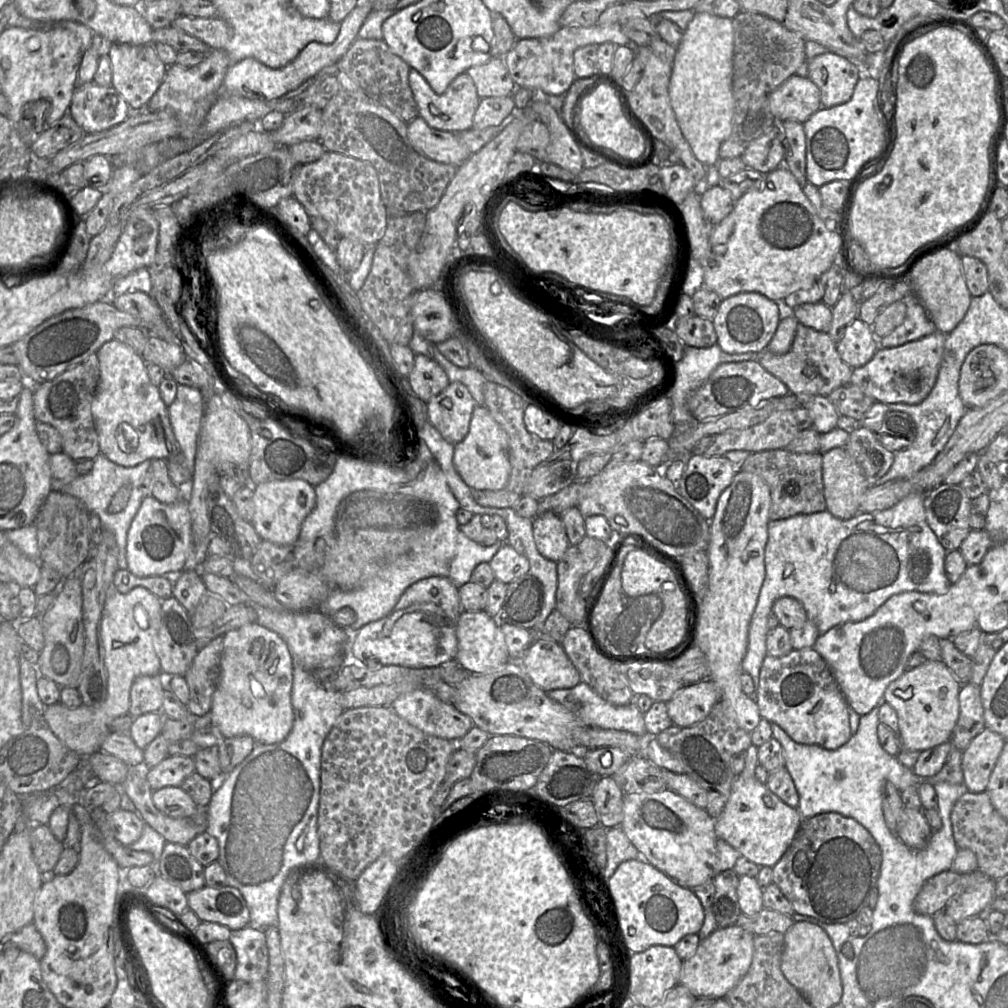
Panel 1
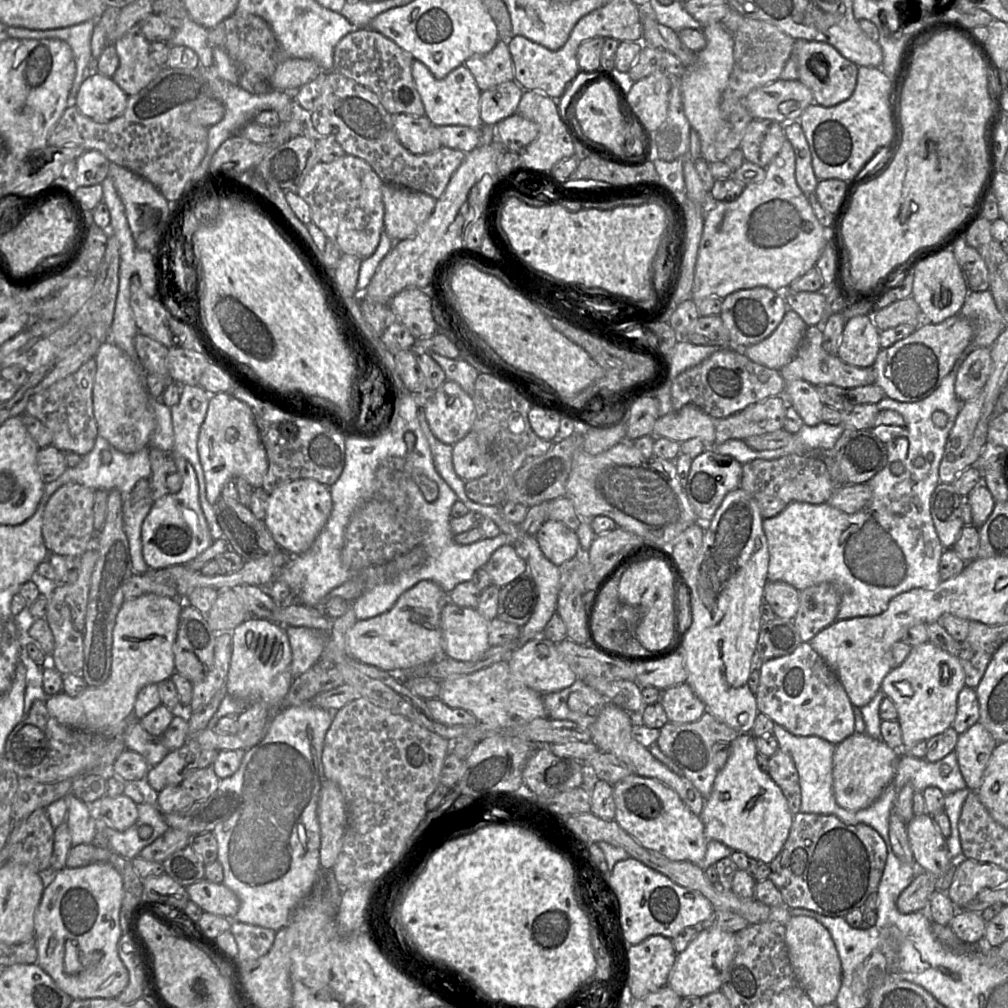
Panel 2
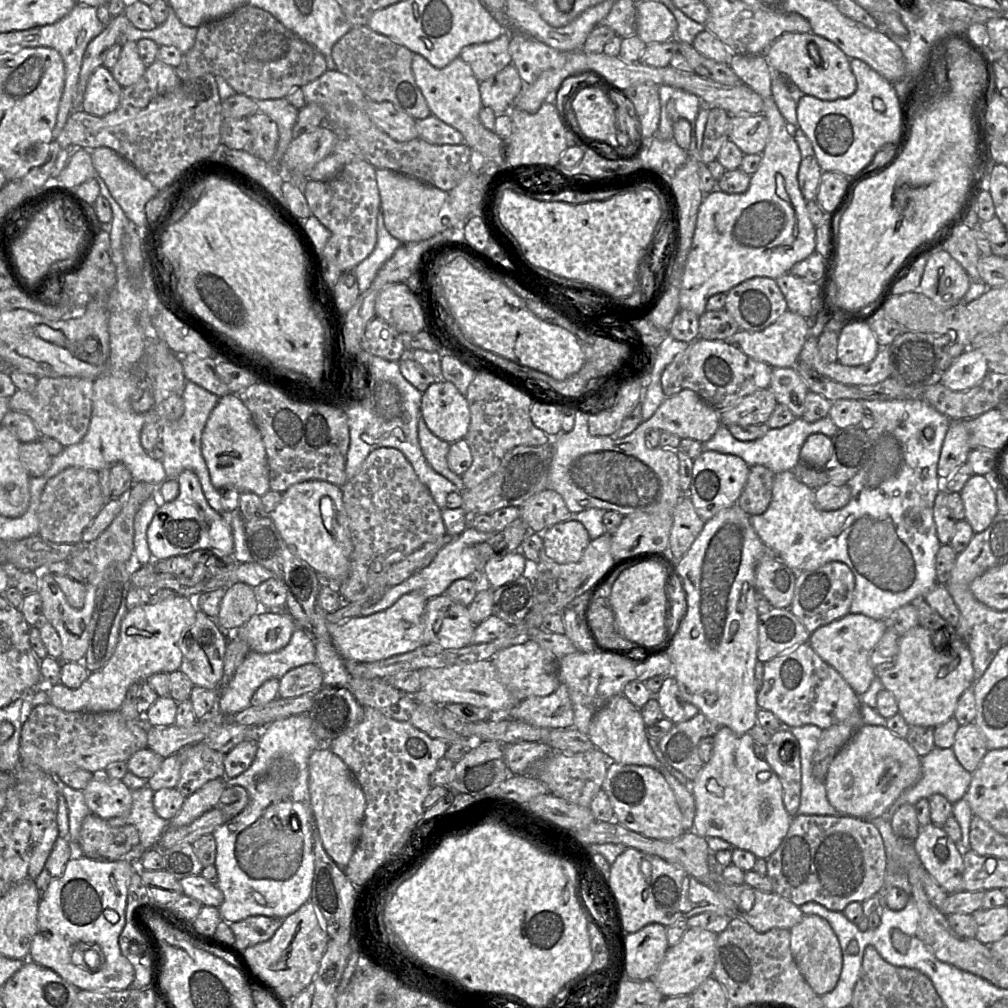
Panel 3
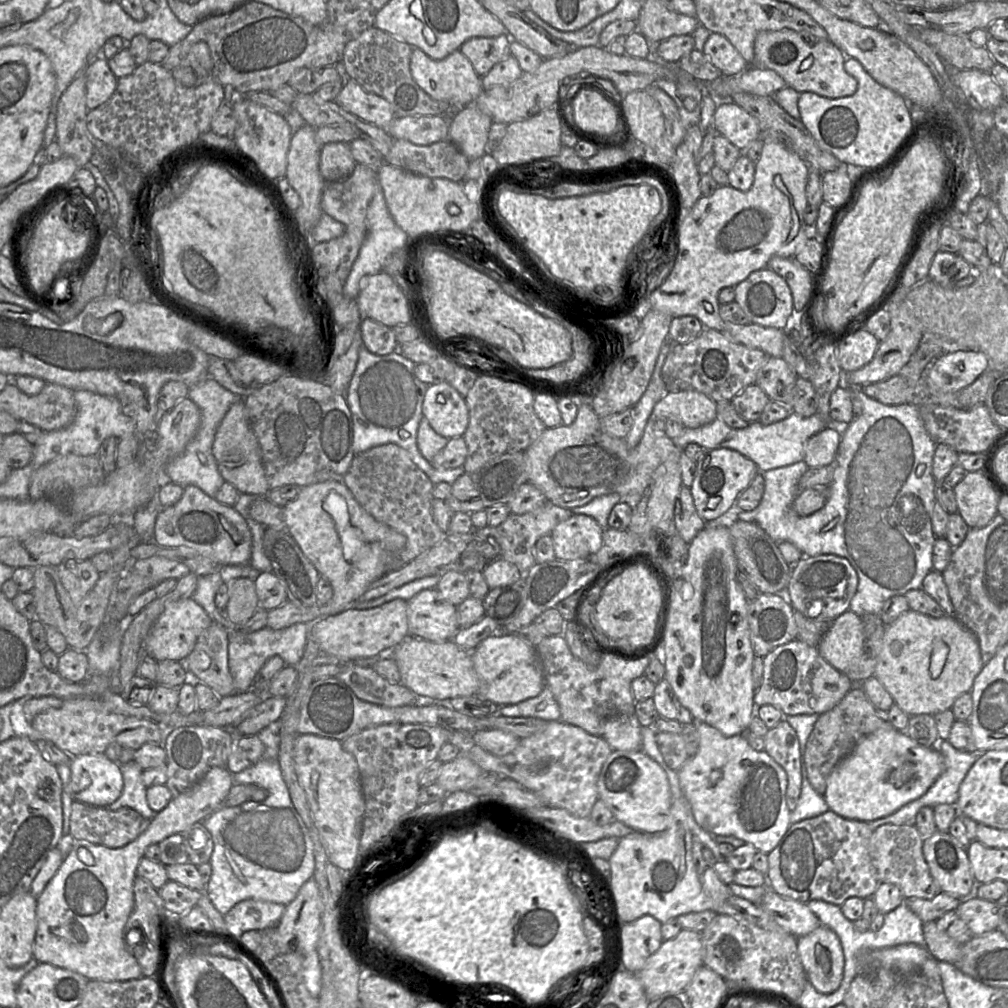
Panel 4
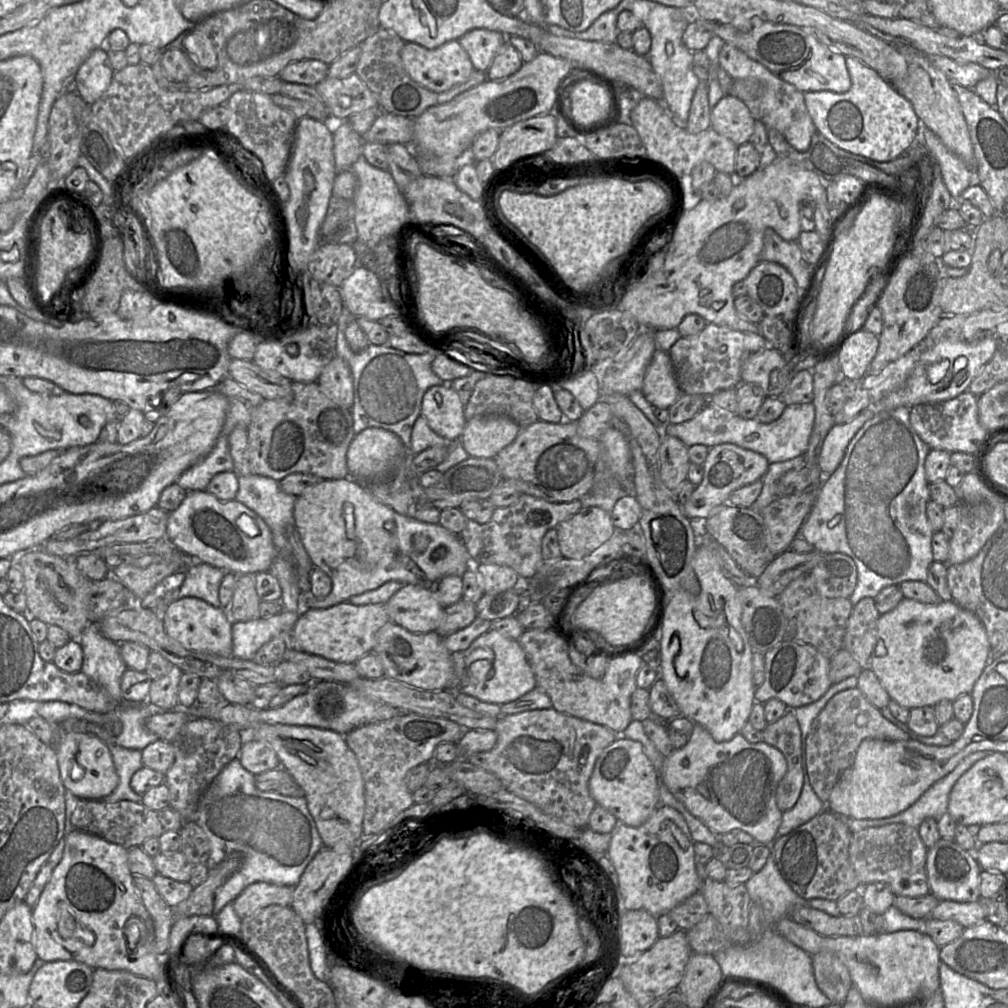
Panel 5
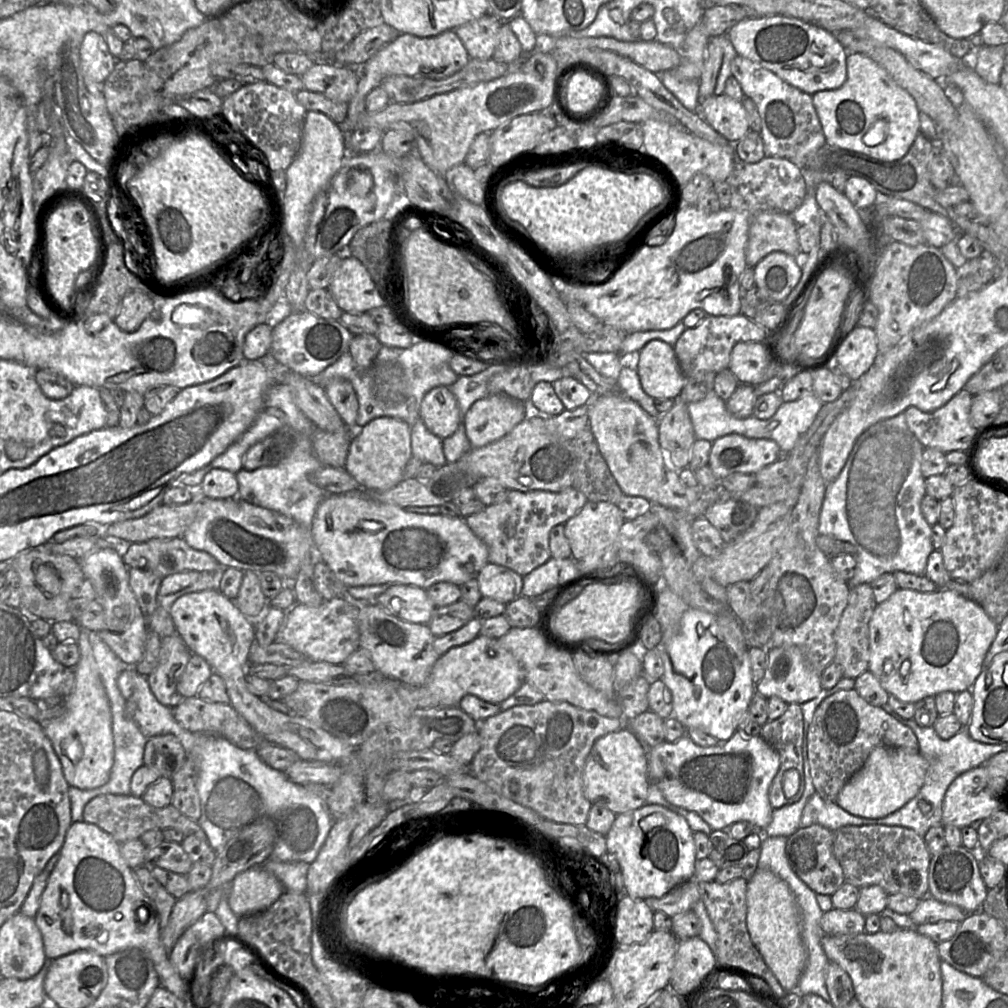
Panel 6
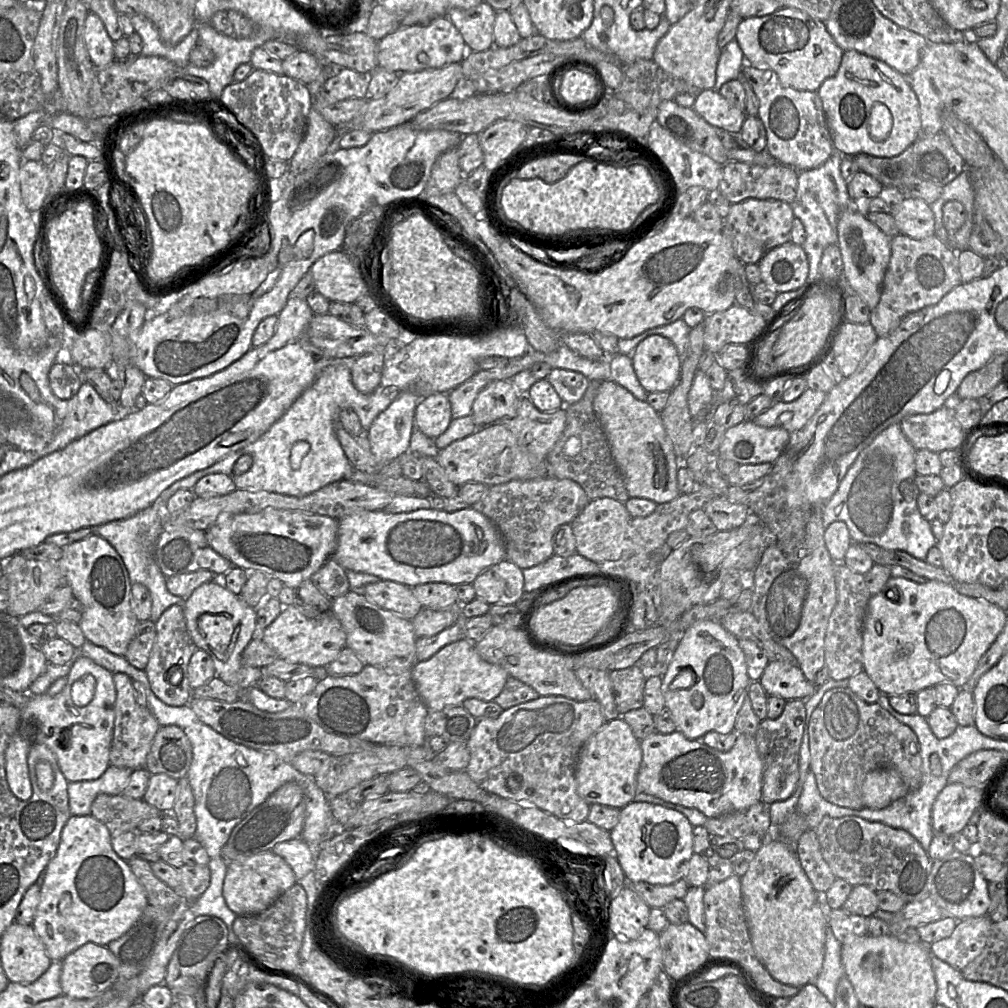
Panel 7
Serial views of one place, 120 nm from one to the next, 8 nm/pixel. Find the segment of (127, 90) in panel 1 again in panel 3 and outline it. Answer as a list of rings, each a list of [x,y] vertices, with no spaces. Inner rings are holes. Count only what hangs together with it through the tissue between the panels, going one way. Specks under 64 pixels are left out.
[[[123,41],[120,57],[111,73],[118,84],[124,88],[136,83],[144,74],[147,66],[141,60],[137,43]]]

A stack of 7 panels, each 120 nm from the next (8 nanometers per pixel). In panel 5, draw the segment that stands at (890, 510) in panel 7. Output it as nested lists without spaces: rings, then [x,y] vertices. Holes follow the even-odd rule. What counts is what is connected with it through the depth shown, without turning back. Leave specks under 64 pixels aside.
[[[901,406],[880,412],[866,421],[849,442],[837,469],[830,475],[823,475],[814,505],[798,535],[824,554],[843,553],[853,559],[858,578],[849,597],[852,605],[865,597],[875,598],[884,587],[890,585],[900,585],[907,580],[926,582],[928,569],[934,561],[933,529],[926,515],[926,506],[931,497],[925,475],[925,460],[930,450],[910,423],[910,407]]]

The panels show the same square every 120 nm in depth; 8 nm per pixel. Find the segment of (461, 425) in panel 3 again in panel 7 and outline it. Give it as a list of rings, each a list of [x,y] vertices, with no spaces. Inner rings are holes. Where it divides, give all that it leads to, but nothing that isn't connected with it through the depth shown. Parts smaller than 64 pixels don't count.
[[[434,393],[419,400],[414,414],[415,428],[429,438],[443,434],[451,421],[451,403],[446,393]]]

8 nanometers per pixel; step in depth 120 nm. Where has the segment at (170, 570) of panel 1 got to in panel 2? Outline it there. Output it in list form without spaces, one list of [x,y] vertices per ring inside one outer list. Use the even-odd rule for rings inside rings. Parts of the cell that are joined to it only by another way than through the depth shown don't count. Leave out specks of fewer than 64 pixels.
[[[178,454],[175,464],[182,477],[181,489],[155,500],[141,527],[142,554],[150,569],[186,564],[214,542],[200,507],[196,472],[190,462]]]

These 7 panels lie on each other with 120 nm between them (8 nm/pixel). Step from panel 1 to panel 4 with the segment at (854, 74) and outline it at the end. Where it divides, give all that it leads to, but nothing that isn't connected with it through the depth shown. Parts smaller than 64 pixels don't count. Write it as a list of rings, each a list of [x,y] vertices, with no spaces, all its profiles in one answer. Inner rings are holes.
[[[792,29],[758,32],[754,42],[755,63],[779,74],[786,86],[799,93],[812,92],[819,96],[837,99],[852,96],[858,88],[857,80],[848,74],[844,64],[846,55],[829,39],[811,40]]]

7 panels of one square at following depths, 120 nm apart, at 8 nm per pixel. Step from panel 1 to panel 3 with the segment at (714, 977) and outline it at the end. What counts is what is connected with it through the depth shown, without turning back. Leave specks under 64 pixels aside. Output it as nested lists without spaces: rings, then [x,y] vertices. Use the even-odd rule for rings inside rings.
[[[689,928],[676,945],[668,948],[657,972],[650,978],[664,998],[691,995],[707,978],[712,976],[717,936],[718,934],[702,928]]]

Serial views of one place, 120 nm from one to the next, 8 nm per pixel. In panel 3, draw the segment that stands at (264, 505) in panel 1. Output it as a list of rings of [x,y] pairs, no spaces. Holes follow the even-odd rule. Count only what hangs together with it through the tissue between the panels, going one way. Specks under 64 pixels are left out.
[[[308,480],[294,484],[283,492],[281,501],[269,517],[293,554],[308,563],[335,587],[338,587],[347,579],[350,570],[350,556],[353,552],[353,542],[343,504],[343,491],[340,486],[324,480]]]

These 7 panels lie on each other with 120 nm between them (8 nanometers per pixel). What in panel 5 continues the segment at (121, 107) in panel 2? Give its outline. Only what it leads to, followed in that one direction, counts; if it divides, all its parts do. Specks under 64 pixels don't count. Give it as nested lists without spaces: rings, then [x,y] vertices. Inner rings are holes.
[[[105,46],[95,49],[76,73],[76,91],[89,105],[108,89],[114,76]]]

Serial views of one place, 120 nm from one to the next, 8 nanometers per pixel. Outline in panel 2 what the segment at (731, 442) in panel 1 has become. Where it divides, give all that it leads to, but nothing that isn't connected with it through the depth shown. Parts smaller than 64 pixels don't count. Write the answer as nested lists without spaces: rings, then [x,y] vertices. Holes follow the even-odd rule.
[[[783,394],[751,404],[726,418],[715,419],[715,444],[720,445],[730,439],[744,441],[751,436],[781,430],[786,409],[787,401]]]

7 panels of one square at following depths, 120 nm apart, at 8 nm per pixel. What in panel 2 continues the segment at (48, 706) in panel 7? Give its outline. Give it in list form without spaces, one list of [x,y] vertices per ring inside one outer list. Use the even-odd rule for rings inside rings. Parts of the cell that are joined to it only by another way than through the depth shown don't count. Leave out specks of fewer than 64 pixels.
[[[125,794],[117,797],[105,795],[88,805],[100,826],[117,831],[125,831],[138,817],[137,804]]]

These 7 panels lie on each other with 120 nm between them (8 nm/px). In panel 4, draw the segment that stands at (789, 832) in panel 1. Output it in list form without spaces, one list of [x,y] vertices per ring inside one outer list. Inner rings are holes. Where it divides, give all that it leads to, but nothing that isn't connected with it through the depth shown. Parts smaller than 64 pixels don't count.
[[[694,721],[699,736],[698,752],[677,772],[681,790],[689,802],[697,824],[708,833],[734,836],[768,854],[783,838],[790,827],[791,811],[786,804],[787,775],[768,753],[756,751],[742,735],[726,737],[703,721]]]

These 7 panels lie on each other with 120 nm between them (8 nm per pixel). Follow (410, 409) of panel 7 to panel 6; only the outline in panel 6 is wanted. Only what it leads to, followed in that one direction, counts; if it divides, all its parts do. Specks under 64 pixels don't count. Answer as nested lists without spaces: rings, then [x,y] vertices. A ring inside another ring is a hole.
[[[378,417],[352,434],[345,469],[361,489],[382,492],[404,479],[404,469],[411,457],[411,426],[400,419]]]

